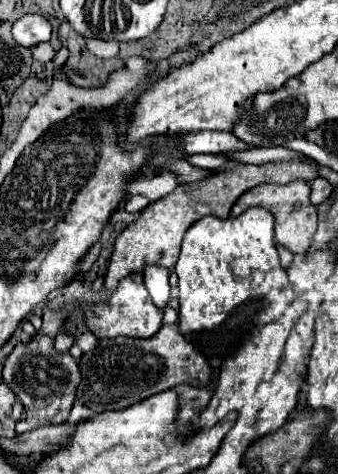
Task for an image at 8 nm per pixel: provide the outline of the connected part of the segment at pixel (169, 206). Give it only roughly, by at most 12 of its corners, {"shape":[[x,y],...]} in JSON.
{"shape":[[310,163],[236,165],[178,185],[116,239],[114,293],[146,265],[174,265],[202,217],[226,219],[248,189],[316,179]]}

